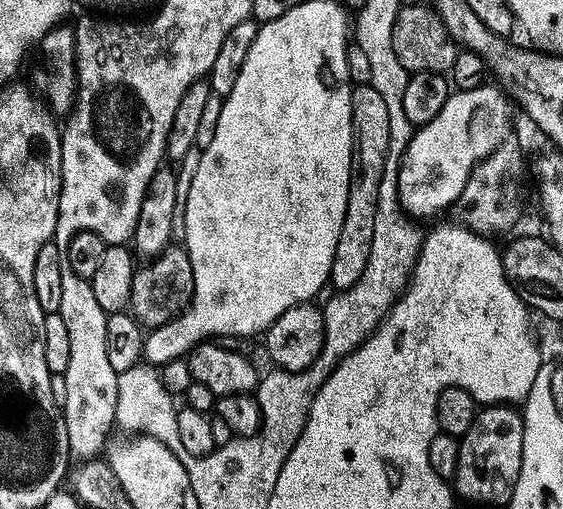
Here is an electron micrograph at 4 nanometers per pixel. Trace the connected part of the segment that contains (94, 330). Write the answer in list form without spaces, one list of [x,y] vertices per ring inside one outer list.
[[[66,270],[63,277],[63,301],[59,314],[63,317],[63,325],[67,325],[67,341],[71,341],[71,357],[63,376],[65,382],[65,399],[63,395],[63,410],[69,450],[78,460],[98,458],[106,450],[110,442],[109,430],[114,430],[117,422],[117,376],[107,359],[107,314],[99,307],[90,280],[80,279],[71,270]]]

